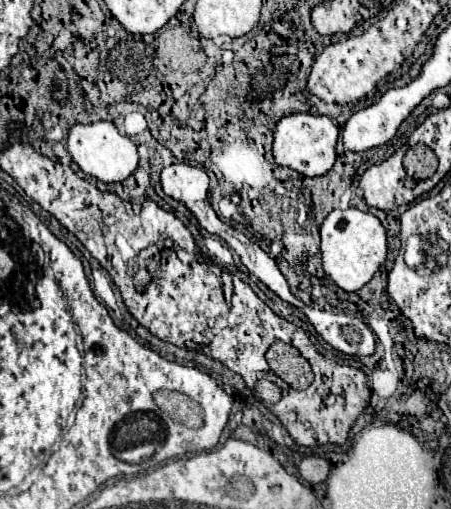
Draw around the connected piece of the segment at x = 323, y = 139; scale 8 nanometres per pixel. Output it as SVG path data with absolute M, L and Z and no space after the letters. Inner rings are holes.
M289 114L281 118L275 126L275 142L273 156L279 166L287 166L303 176L315 178L327 174L335 164L335 144L339 128L327 116L311 116L311 114Z

